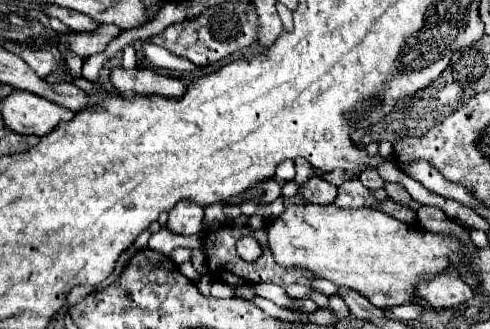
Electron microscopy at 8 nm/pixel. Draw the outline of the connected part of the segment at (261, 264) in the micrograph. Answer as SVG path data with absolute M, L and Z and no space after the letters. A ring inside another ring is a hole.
M225 225L223 229L213 229L213 233L207 233L203 237L203 247L205 247L205 257L207 257L207 267L209 267L209 273L213 280L225 281L226 284L239 287L251 283L275 283L275 285L291 285L291 283L303 283L303 285L309 285L309 281L313 279L311 273L305 273L305 269L281 269L277 267L277 263L273 261L271 253L269 253L269 247L265 245L265 229L261 231L253 231L249 229L247 225L245 227L229 227ZM241 237L255 237L261 245L261 257L253 263L247 263L243 261L237 251L235 251L235 243L241 239Z

